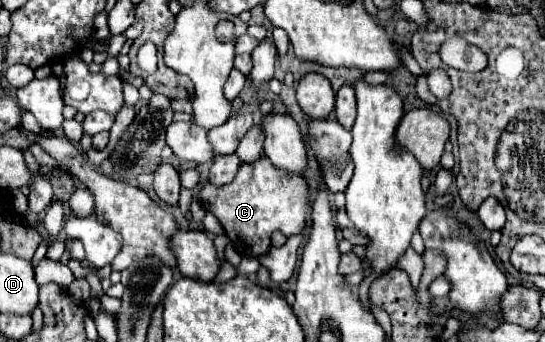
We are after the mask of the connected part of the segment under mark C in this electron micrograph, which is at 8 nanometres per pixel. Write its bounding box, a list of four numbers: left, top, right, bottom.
[199,157,311,259]

